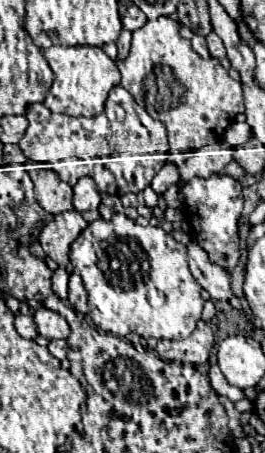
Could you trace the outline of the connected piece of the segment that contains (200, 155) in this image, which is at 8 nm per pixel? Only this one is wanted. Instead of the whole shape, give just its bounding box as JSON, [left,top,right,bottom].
[178,143,232,187]

